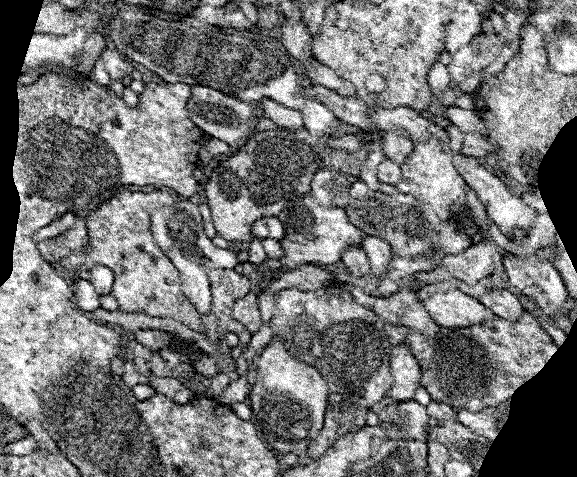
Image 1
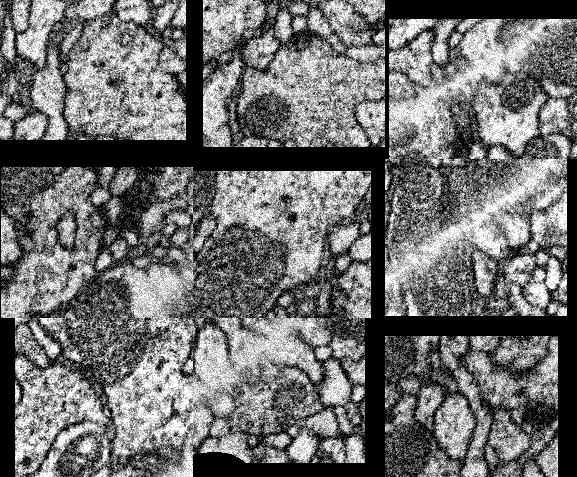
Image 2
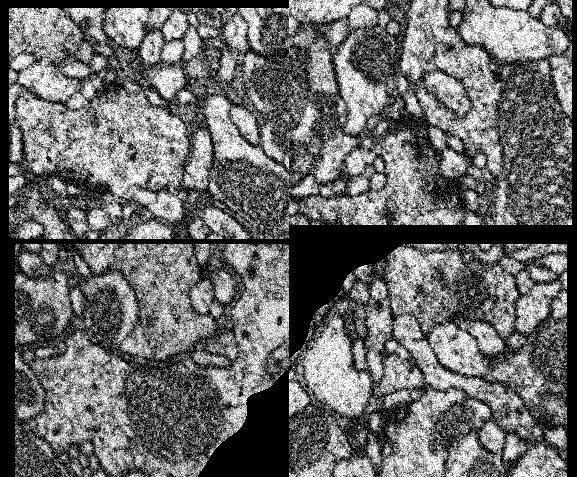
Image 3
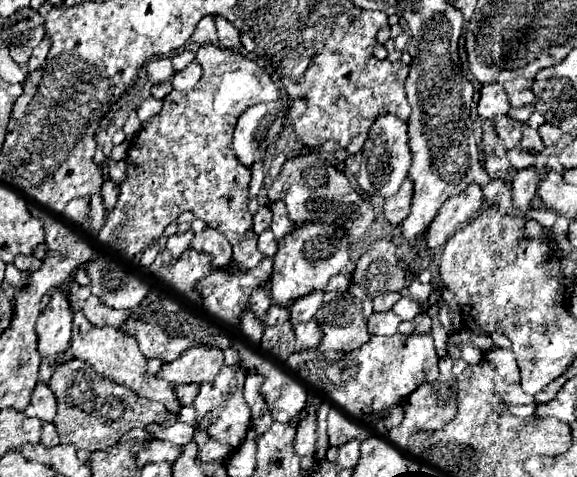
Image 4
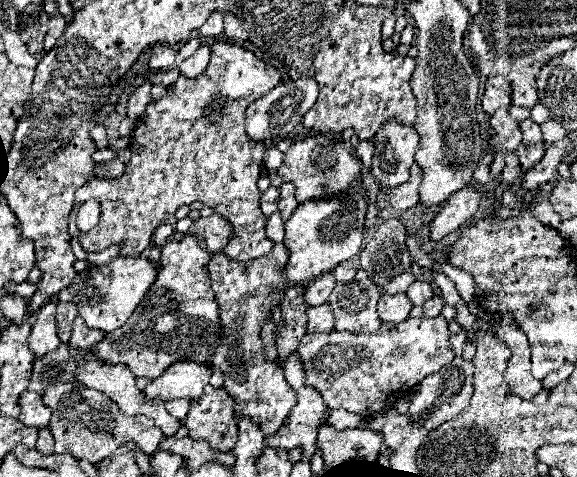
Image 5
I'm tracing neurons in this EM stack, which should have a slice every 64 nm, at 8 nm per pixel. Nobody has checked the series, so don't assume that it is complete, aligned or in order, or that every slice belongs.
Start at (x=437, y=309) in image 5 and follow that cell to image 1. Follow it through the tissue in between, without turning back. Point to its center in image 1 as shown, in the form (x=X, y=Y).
(x=396, y=148)

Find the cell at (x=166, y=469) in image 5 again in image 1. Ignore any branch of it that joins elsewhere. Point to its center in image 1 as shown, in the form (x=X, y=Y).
(x=459, y=474)

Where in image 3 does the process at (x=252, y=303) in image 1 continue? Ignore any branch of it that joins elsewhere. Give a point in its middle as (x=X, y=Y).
(x=358, y=185)

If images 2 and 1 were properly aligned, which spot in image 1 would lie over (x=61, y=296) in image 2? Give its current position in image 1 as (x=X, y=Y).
(x=262, y=462)

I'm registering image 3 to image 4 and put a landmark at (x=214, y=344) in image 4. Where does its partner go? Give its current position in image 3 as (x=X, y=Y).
(x=540, y=332)

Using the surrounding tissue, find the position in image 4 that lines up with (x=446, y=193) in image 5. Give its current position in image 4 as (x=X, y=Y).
(x=440, y=203)

